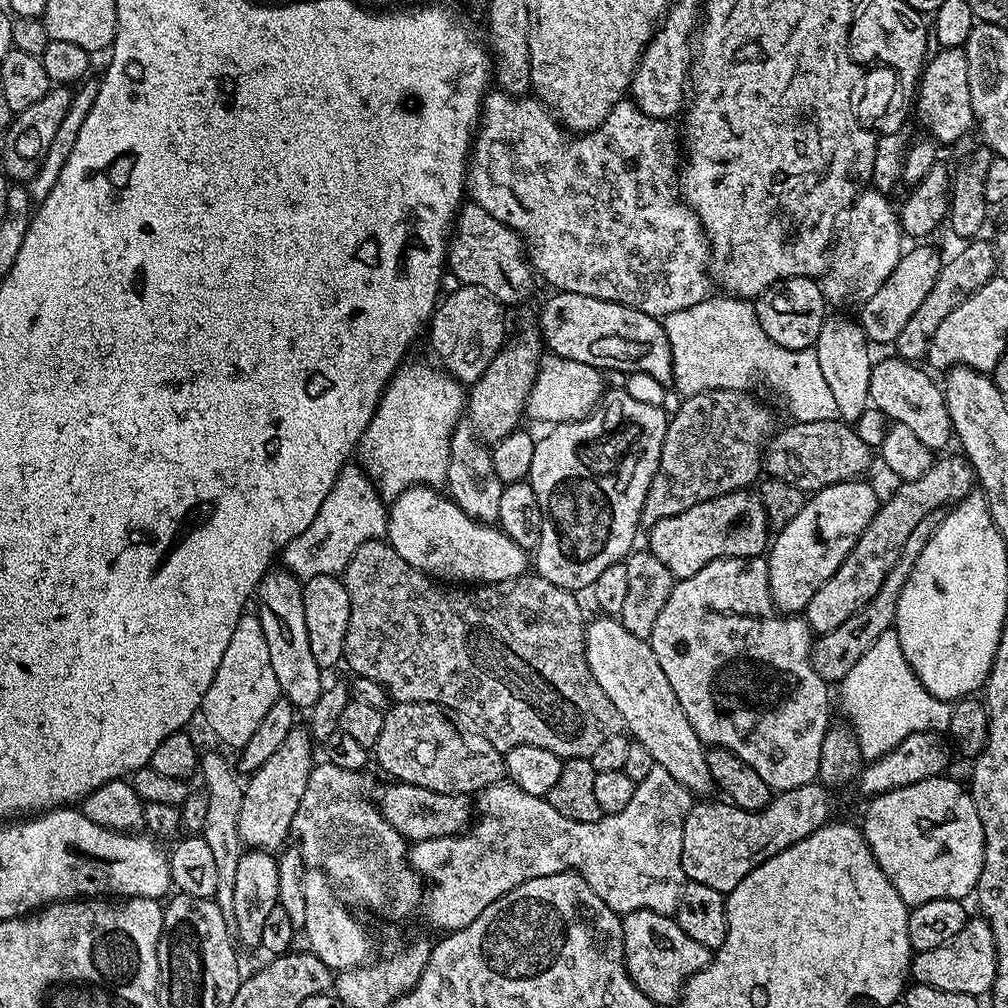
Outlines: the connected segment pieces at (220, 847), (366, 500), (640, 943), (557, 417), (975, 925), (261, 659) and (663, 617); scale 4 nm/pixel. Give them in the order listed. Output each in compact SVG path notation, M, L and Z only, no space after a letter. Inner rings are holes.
M219 747L216 748L208 748L199 753L198 756L198 768L201 773L205 772L204 780L208 783L208 809L204 812L204 829L202 829L202 835L204 837L204 841L206 842L206 846L210 846L210 850L214 853L214 867L218 870L218 890L216 891L216 895L214 897L216 905L220 907L222 910L222 918L226 918L226 922L228 925L232 926L235 925L236 919L234 918L234 894L236 893L236 886L238 883L238 877L236 875L239 874L240 868L242 869L242 841L240 839L240 807L242 806L242 798L244 797L244 790L241 784L241 781L236 781L237 773L234 771L232 773L232 768L228 765L228 760L226 757L223 756L222 753L219 752L221 749Z
M354 464L345 465L336 476L314 520L282 550L283 565L302 580L343 573L361 545L387 535L387 517L387 507L363 469Z
M634 910L622 916L624 925L624 966L636 989L653 1005L677 999L682 983L710 963L713 953L702 942L694 942L676 925L671 915L654 910Z
M545 355L540 361L540 372L528 396L527 413L549 424L571 423L584 420L597 409L598 400L604 392L605 373L596 367L588 366L573 359Z
M983 918L969 919L960 933L952 939L950 944L943 944L934 950L916 952L910 965L910 976L915 983L925 984L938 990L950 990L958 994L970 994L980 998L991 993L992 984L996 981L996 943L992 941L992 931L987 920Z
M241 616L238 626L234 626L230 646L222 654L222 666L218 666L218 674L214 674L214 682L204 696L202 711L208 723L207 731L213 732L221 745L229 744L233 750L244 748L250 742L254 730L258 730L258 722L262 722L270 706L282 696L278 678L274 678L274 666L270 664L268 638L269 633L264 632L258 617Z
M763 555L725 556L722 560L715 560L702 566L698 574L673 583L670 598L666 598L666 606L662 606L662 614L658 614L658 622L654 622L650 643L658 658L658 666L662 666L666 678L670 678L670 686L674 686L674 694L678 694L678 702L684 713L688 715L694 730L700 735L701 741L708 746L729 748L731 752L738 754L738 758L742 758L742 762L746 762L754 769L758 778L762 778L762 782L766 782L769 789L781 793L813 783L817 779L819 768L814 768L814 760L810 758L798 758L798 766L796 766L796 640L802 642L802 638L810 638L810 629L803 619L785 618L780 614L764 620L771 612L774 612L774 605L772 593L768 591L767 559Z

